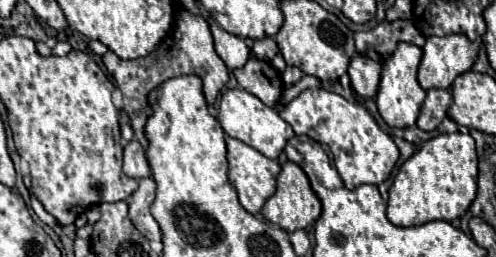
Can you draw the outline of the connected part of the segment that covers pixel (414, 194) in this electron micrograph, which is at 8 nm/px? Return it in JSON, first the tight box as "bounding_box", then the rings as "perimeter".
{"bounding_box":[387,133,478,227],"perimeter":[[[444,133],[428,139],[398,171],[390,187],[387,218],[398,227],[418,227],[430,221],[454,221],[466,215],[478,181],[478,157],[474,139],[466,133]]]}

